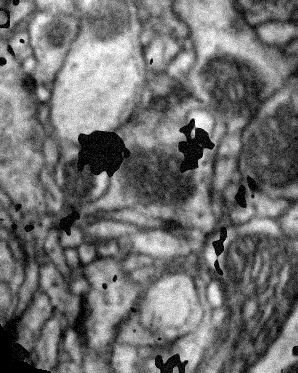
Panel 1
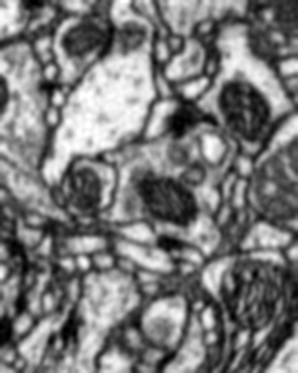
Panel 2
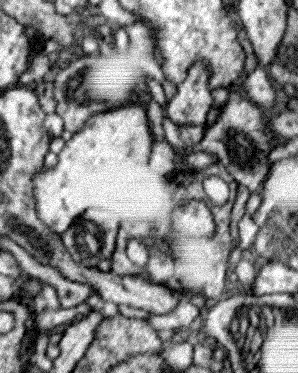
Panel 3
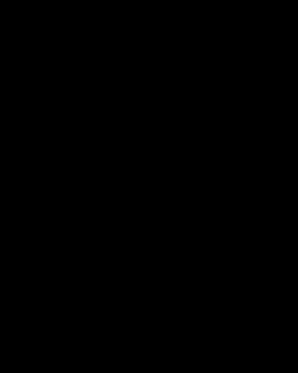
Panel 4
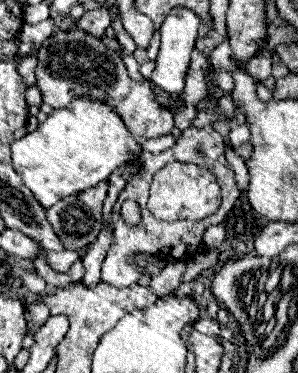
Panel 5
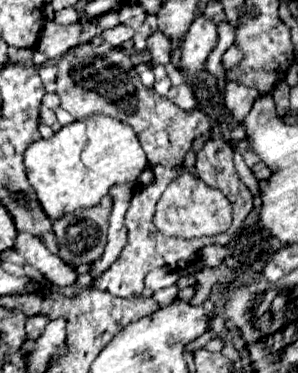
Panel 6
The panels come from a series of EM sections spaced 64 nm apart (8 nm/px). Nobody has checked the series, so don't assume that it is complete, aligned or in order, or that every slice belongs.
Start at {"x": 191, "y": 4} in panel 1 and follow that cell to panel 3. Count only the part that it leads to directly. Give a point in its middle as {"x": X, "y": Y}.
{"x": 242, "y": 140}

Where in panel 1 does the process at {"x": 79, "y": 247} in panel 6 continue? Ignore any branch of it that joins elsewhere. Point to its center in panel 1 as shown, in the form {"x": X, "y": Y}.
{"x": 83, "y": 176}

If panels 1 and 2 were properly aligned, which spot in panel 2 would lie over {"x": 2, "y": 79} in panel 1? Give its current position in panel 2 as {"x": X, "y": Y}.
{"x": 20, "y": 81}

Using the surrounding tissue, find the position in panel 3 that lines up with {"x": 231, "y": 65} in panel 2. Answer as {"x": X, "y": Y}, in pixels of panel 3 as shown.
{"x": 232, "y": 110}

